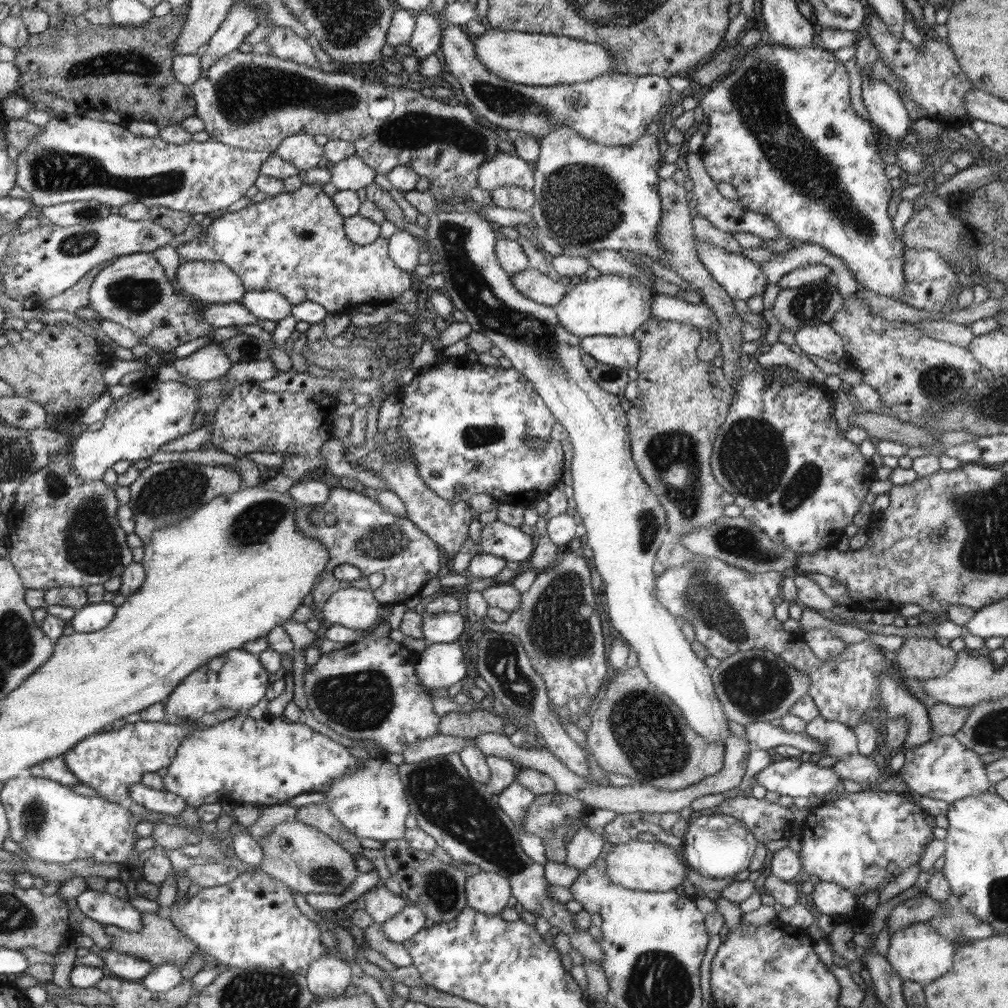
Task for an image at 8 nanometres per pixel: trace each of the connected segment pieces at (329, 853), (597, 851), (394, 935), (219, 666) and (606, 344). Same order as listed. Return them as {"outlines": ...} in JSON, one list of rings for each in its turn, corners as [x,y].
{"outlines":[[[[299,820],[281,822],[268,836],[259,838],[262,847],[260,869],[284,881],[288,888],[306,894],[342,894],[360,875],[355,857],[332,837]]],[[[581,825],[567,845],[566,865],[580,872],[588,869],[602,856],[603,835],[588,826]]],[[[406,905],[401,914],[382,925],[384,934],[390,940],[403,943],[423,930],[426,926],[426,913],[421,908]]],[[[245,649],[229,651],[223,656],[213,659],[210,664],[200,667],[188,675],[173,693],[164,701],[164,711],[168,720],[164,723],[175,724],[178,719],[196,721],[204,714],[232,709],[238,713],[248,713],[250,708],[258,704],[268,690],[268,671],[258,656]]],[[[583,336],[581,340],[582,347],[598,363],[625,369],[638,366],[642,349],[634,336]]]]}

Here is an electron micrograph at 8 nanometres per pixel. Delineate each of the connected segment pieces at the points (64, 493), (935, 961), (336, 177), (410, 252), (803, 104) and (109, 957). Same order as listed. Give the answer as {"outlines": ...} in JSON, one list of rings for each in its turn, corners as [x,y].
{"outlines":[[[[67,448],[63,450],[60,454],[54,456],[50,461],[50,464],[40,470],[37,470],[30,478],[27,478],[22,486],[16,491],[15,499],[9,515],[9,529],[7,533],[7,540],[4,545],[8,550],[6,558],[14,565],[18,570],[20,577],[23,580],[23,585],[27,589],[48,591],[55,587],[73,587],[81,588],[94,586],[94,584],[104,584],[106,580],[110,580],[112,577],[121,577],[123,575],[124,569],[133,561],[132,552],[126,544],[126,533],[120,528],[118,519],[118,508],[120,504],[118,499],[116,499],[115,491],[112,488],[107,487],[102,480],[93,480],[93,482],[86,482],[82,480],[79,476],[76,476],[71,472],[72,466],[71,450]]],[[[929,921],[909,924],[894,931],[889,940],[888,962],[906,984],[912,981],[918,985],[918,990],[920,986],[944,976],[952,968],[953,954],[958,947],[953,941],[940,935]]],[[[357,155],[350,156],[348,160],[338,162],[332,168],[332,179],[330,182],[339,190],[357,191],[372,185],[376,172],[364,164],[362,158]]],[[[397,231],[390,236],[390,255],[395,264],[404,272],[414,273],[418,257],[422,251],[421,243],[408,231]]],[[[781,44],[756,45],[750,48],[741,59],[740,65],[734,69],[725,79],[714,84],[700,100],[699,109],[704,110],[704,116],[708,117],[708,125],[704,129],[708,132],[704,136],[704,144],[696,153],[703,160],[708,174],[716,183],[726,182],[731,184],[739,196],[739,201],[746,205],[752,212],[764,213],[778,224],[782,237],[793,240],[795,243],[810,243],[826,248],[826,252],[834,257],[841,258],[843,263],[854,273],[858,289],[868,289],[878,294],[898,299],[904,288],[904,244],[892,227],[892,219],[886,212],[891,199],[892,188],[890,178],[884,174],[886,164],[879,154],[876,146],[874,130],[869,120],[864,120],[855,112],[850,103],[850,78],[844,63],[840,61],[832,51],[817,47],[792,48]]],[[[103,949],[99,953],[106,969],[114,976],[129,981],[138,981],[146,978],[154,970],[154,965],[140,957],[132,956],[131,953]]]]}

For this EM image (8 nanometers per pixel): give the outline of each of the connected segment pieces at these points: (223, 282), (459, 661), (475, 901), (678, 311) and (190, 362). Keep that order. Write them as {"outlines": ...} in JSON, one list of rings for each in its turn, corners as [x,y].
{"outlines":[[[[184,261],[175,272],[174,278],[181,286],[185,296],[204,301],[206,304],[228,304],[229,302],[240,302],[247,290],[239,275],[227,264],[222,262],[208,261]]],[[[459,642],[452,643],[431,643],[426,650],[420,654],[420,661],[416,664],[419,683],[423,685],[426,692],[437,692],[441,688],[449,689],[462,678],[466,678],[466,662],[464,662],[464,652],[460,648]]],[[[480,871],[466,879],[467,906],[484,914],[501,914],[510,900],[510,885],[500,874]]],[[[663,293],[655,295],[652,317],[690,324],[696,328],[704,328],[710,331],[713,331],[717,323],[714,311],[706,303],[688,303]]],[[[211,342],[190,356],[178,358],[172,364],[181,376],[202,383],[212,382],[212,380],[226,376],[233,363],[220,344]]]]}

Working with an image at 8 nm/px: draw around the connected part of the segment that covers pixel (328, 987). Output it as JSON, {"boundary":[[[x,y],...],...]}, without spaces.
{"boundary":[[[327,954],[309,967],[307,987],[314,997],[340,996],[352,988],[352,975],[348,962]]]}

